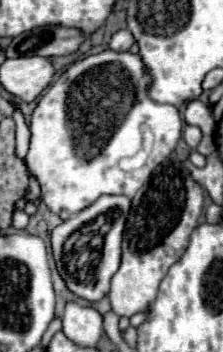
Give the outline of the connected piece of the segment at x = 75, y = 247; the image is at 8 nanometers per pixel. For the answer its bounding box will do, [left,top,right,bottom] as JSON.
[52,196,130,302]

